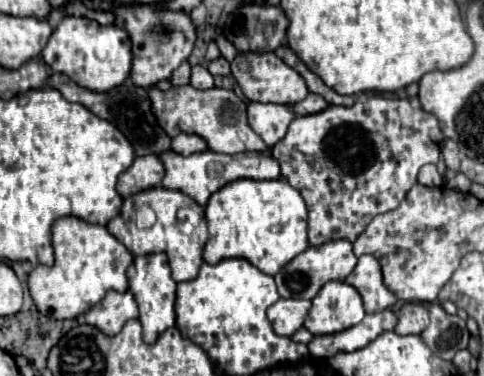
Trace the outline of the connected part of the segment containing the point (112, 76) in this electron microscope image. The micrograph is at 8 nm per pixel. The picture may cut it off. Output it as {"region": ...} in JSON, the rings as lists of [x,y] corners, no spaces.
{"region":[[[64,17],[42,49],[42,59],[52,71],[68,75],[80,87],[96,93],[106,93],[130,77],[132,43],[128,33],[116,25],[104,27],[86,17]]]}

